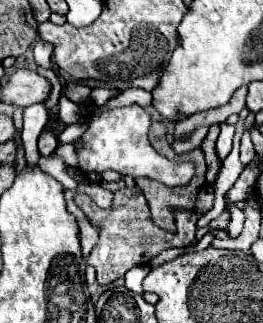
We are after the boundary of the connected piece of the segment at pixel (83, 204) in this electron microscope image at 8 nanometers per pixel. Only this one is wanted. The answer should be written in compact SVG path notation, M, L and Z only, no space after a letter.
M203 184L203 188L197 192L195 198L195 208L191 212L187 210L174 211L174 219L176 225L175 234L165 232L161 228L157 228L151 220L149 220L149 204L143 196L143 192L133 186L133 188L121 188L115 192L115 200L113 206L109 210L101 210L99 206L93 204L93 200L89 196L77 194L75 196L75 204L79 204L79 208L83 208L85 216L91 218L93 224L97 224L99 230L99 240L95 244L95 248L91 250L91 254L87 256L87 264L91 264L97 270L97 282L103 284L111 284L117 278L125 276L127 270L135 268L135 266L147 266L159 252L167 250L167 248L179 248L179 246L189 246L195 242L195 230L197 230L197 220L209 212L213 208L213 188L211 184Z

